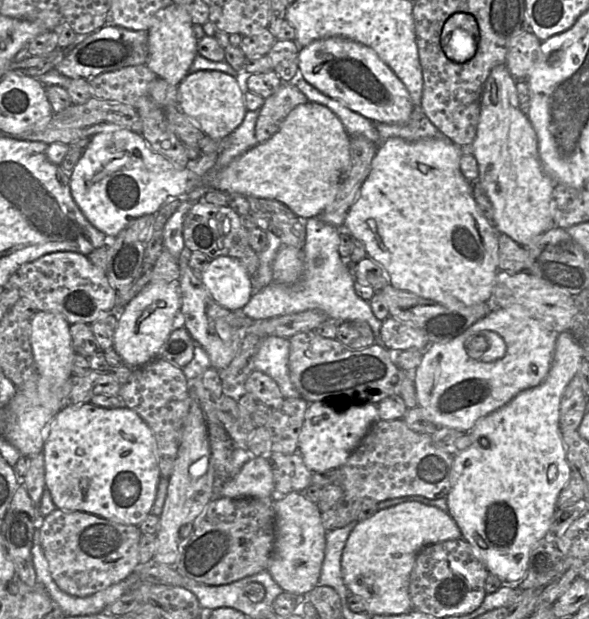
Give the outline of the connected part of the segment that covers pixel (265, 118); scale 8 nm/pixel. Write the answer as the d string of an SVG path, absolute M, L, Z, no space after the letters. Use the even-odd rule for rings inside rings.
M282 83L276 93L266 98L255 125L255 138L263 143L280 128L282 121L298 105L308 102L307 97L294 85Z

